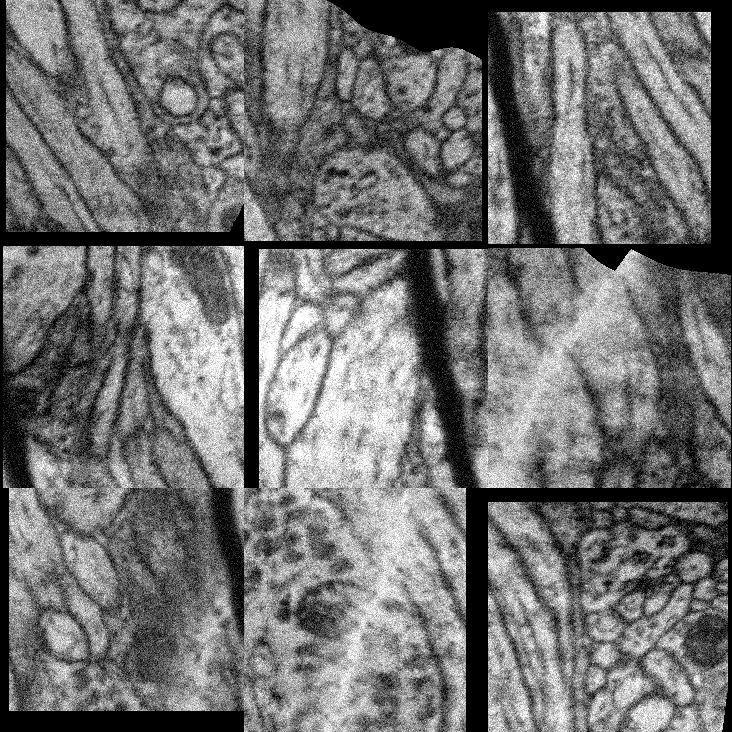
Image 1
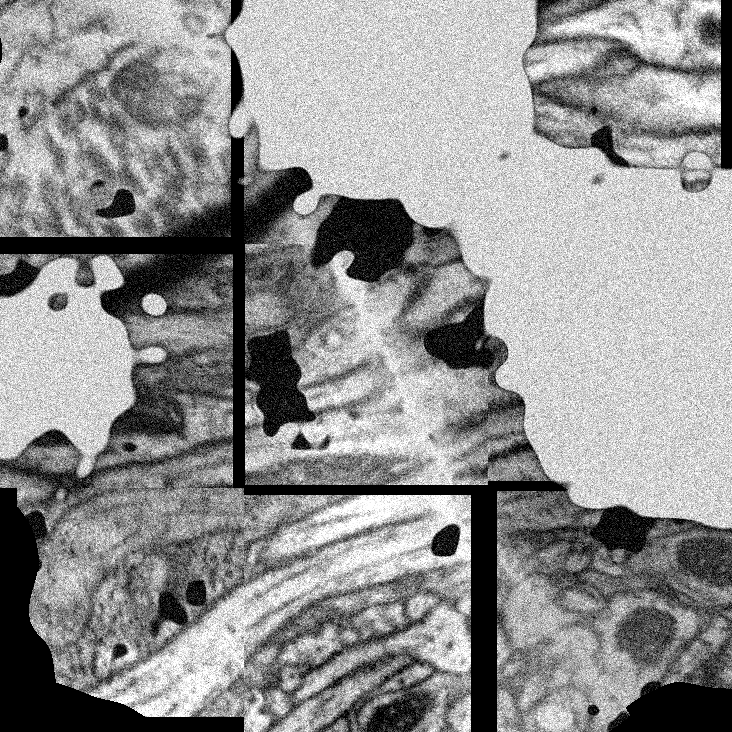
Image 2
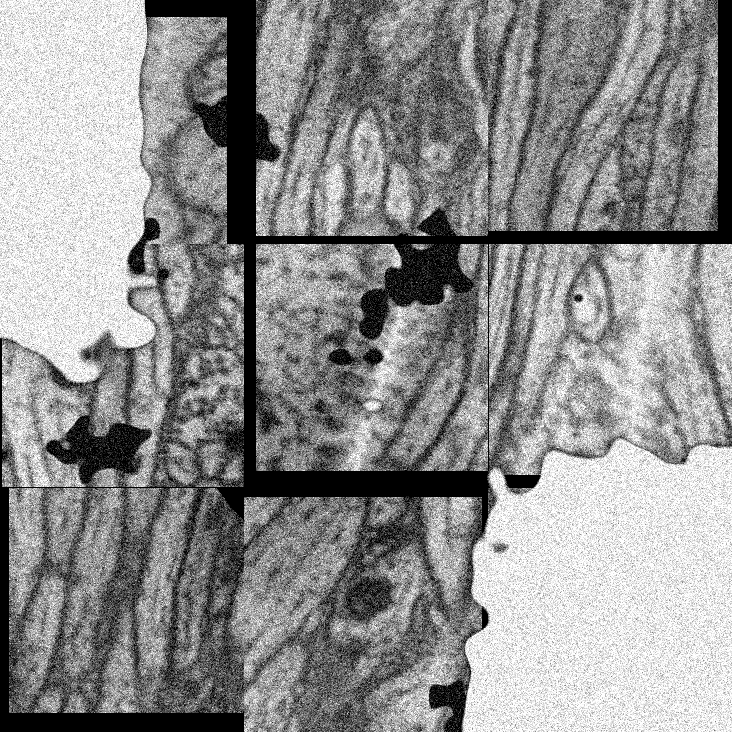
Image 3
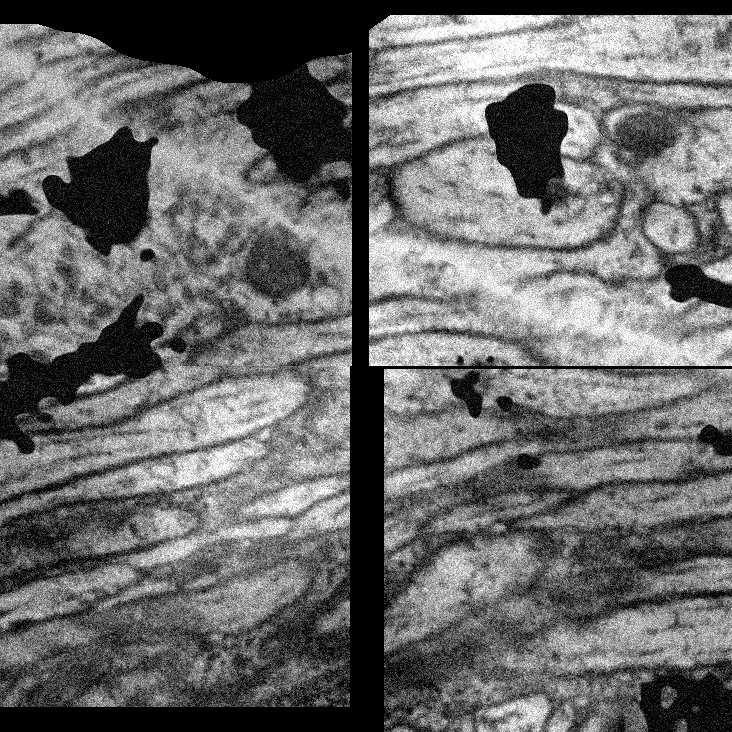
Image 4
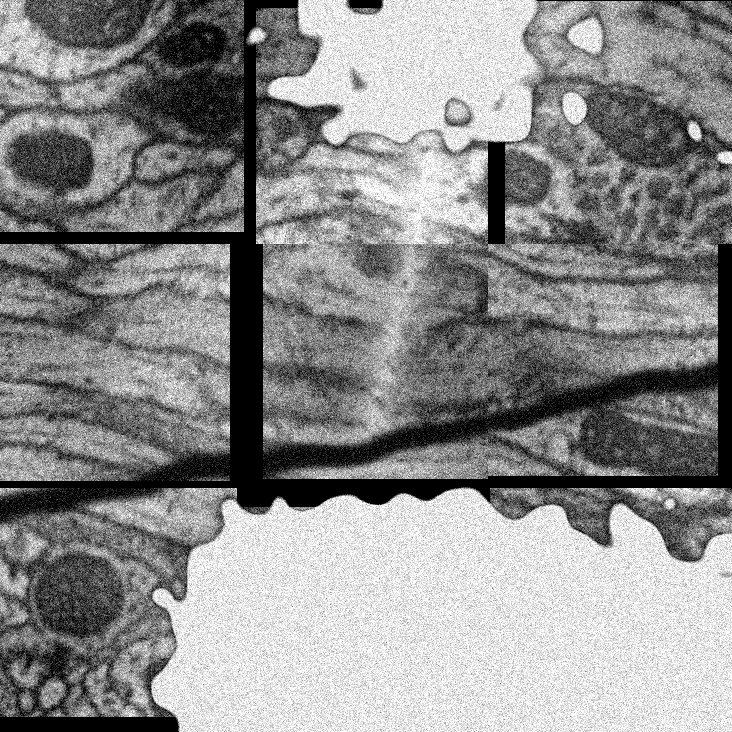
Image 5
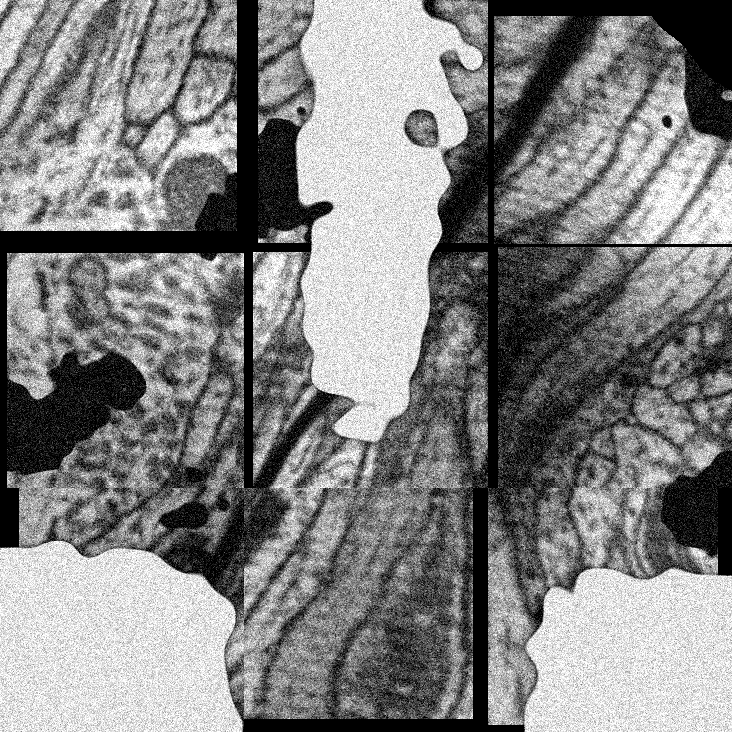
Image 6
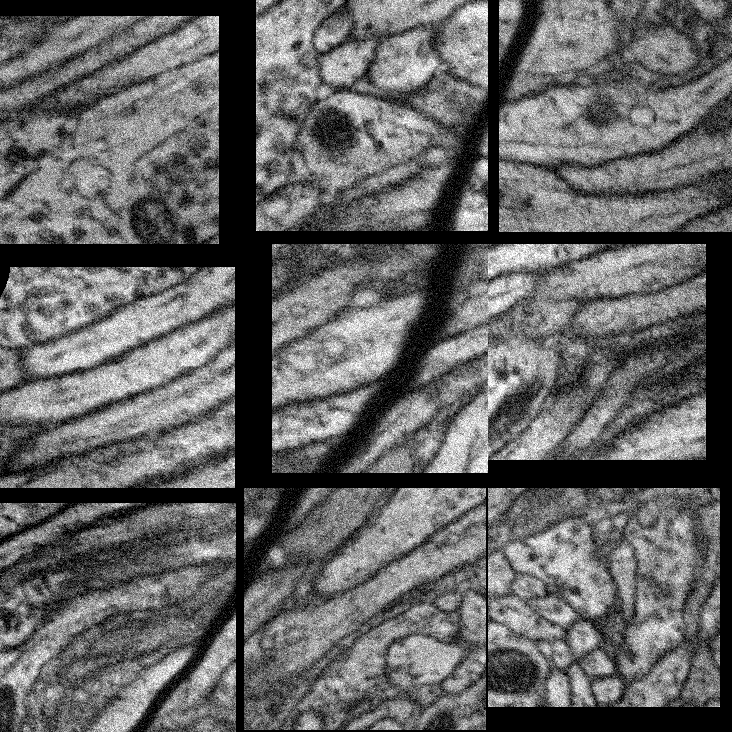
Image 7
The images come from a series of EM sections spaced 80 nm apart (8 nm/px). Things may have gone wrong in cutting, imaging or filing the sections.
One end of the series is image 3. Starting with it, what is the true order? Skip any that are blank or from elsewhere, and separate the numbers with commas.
3, 1, 7, 4, 6, 2, 5

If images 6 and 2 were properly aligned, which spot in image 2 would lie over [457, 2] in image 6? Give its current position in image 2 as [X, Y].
[619, 47]

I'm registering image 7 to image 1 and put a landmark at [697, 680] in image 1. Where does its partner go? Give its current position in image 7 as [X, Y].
[477, 693]

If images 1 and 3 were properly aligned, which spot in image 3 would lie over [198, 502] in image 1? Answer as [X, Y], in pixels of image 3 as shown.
[304, 716]

